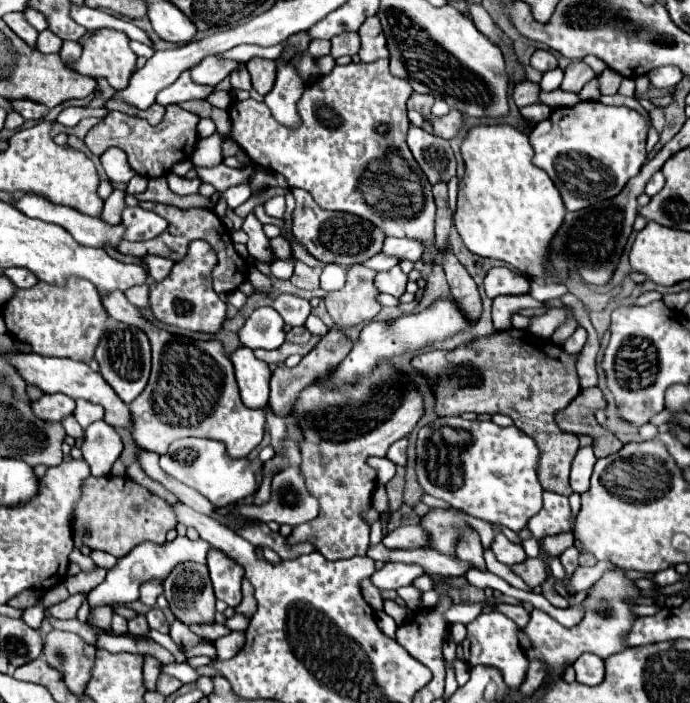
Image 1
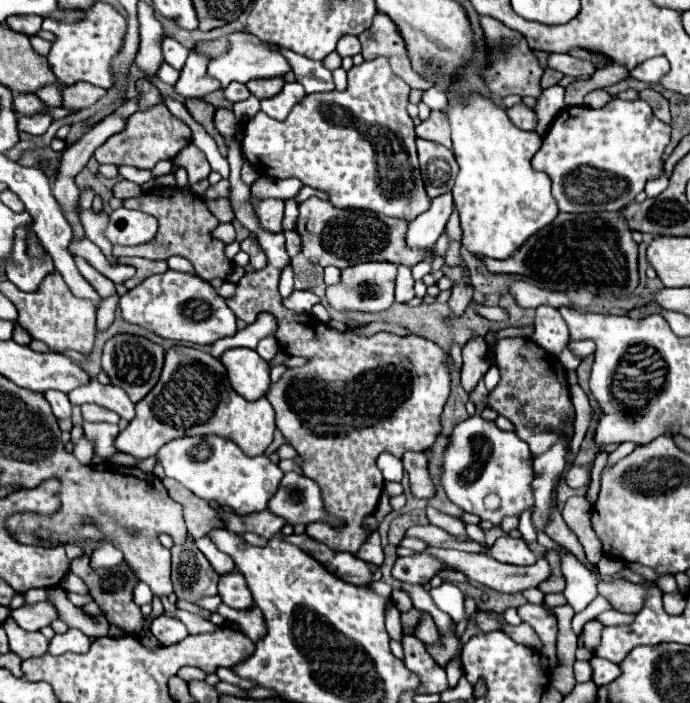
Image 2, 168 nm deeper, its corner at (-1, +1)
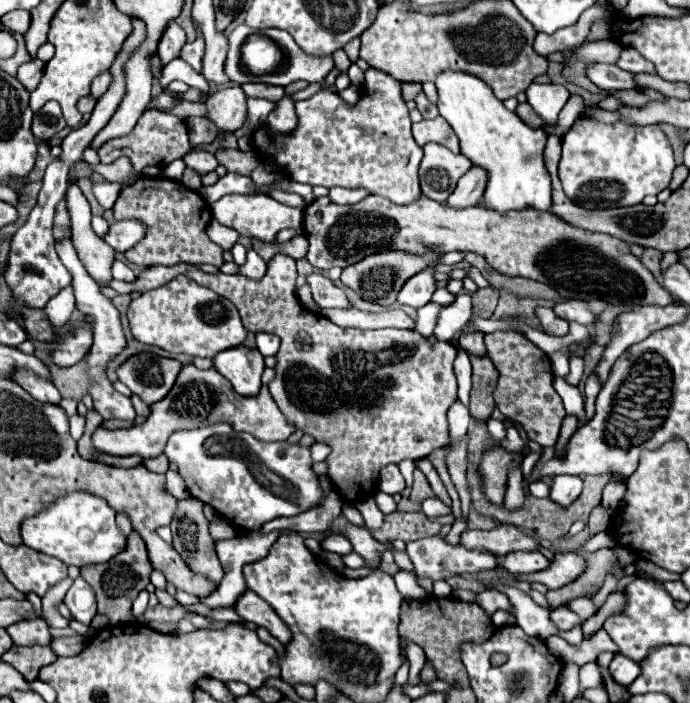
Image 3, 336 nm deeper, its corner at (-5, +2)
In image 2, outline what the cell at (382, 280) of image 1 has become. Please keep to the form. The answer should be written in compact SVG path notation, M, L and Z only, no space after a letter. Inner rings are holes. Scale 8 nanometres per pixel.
M400 265L398 267L398 277L396 277L396 301L398 303L408 303L416 297L414 293L414 277L410 267Z

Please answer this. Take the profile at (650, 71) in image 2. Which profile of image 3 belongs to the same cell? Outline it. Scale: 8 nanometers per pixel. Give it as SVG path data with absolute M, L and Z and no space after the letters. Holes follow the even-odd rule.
M622 50L622 56L618 60L618 66L626 72L648 72L648 74L656 74L654 64L650 64L646 58L638 56L638 52L634 50Z

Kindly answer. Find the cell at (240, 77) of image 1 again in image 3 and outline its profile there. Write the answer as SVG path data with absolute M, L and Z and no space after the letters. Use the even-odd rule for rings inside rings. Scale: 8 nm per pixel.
M226 86L208 96L208 118L220 130L238 130L246 118L246 94L240 86Z

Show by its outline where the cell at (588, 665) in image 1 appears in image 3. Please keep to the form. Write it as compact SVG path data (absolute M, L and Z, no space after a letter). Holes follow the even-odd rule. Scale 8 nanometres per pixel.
M614 656L614 660L610 662L610 676L614 678L614 682L622 684L622 686L628 686L632 684L636 678L638 678L638 672L640 672L640 666L638 662L626 658L626 656Z

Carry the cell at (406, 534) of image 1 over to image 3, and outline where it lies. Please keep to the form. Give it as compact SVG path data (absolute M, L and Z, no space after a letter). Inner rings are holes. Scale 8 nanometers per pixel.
M510 524L496 526L494 530L464 530L460 534L460 544L470 550L484 550L492 552L498 558L504 558L506 554L514 550L538 550L538 542L520 530L516 530Z

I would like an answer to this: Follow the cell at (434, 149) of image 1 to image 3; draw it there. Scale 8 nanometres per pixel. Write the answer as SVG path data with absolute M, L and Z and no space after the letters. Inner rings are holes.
M428 146L428 150L424 148L424 158L420 164L420 186L424 196L436 200L436 202L444 202L450 192L456 188L458 178L468 172L472 168L470 160L462 154L454 154L454 152L444 152L444 146ZM430 150L430 152L428 152ZM446 186L446 190L444 190ZM434 188L442 188L440 192L436 192Z

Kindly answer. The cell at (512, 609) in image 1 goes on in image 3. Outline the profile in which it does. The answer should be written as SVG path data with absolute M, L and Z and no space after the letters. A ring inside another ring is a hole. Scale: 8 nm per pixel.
M566 606L550 610L550 620L552 620L552 624L558 630L572 630L576 624L582 624L582 620L578 618L578 614L574 614L572 610L568 610Z

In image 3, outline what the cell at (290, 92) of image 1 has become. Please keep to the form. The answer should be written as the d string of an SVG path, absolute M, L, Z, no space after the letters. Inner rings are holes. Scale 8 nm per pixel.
M284 96L280 102L276 102L276 108L268 116L268 126L276 132L292 132L296 128L296 112L294 112L294 100L290 96Z

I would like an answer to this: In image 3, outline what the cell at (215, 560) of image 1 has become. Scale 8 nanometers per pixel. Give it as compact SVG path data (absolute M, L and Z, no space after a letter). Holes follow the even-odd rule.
M246 590L234 604L234 610L238 612L240 618L244 618L246 622L254 622L258 626L264 626L272 632L272 636L276 636L282 644L286 644L286 640L290 638L290 630L282 624L282 620L278 618L278 614L252 590Z

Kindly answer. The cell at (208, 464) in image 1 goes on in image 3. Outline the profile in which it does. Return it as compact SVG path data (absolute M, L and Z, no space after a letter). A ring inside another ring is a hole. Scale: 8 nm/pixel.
M214 424L198 430L178 430L170 436L166 448L166 458L176 464L178 474L184 478L188 492L204 504L216 508L220 516L224 516L232 526L240 526L240 530L260 530L260 526L278 516L296 516L306 512L310 506L320 504L322 490L316 474L312 472L312 458L308 448L300 448L286 442L264 444L250 434L234 432L228 424ZM262 466L260 474L254 474L254 468Z

